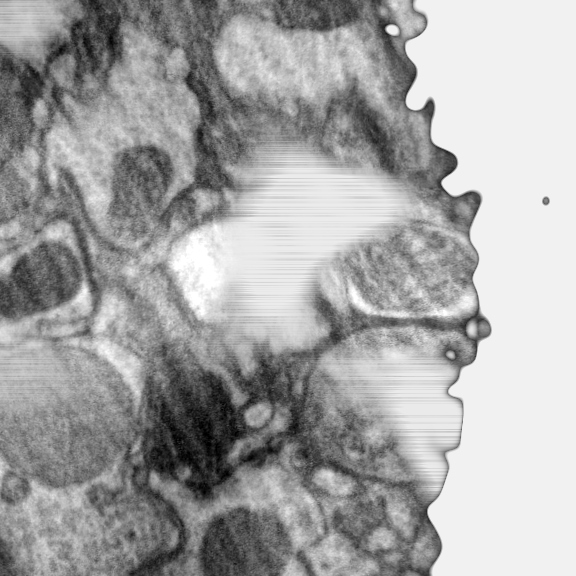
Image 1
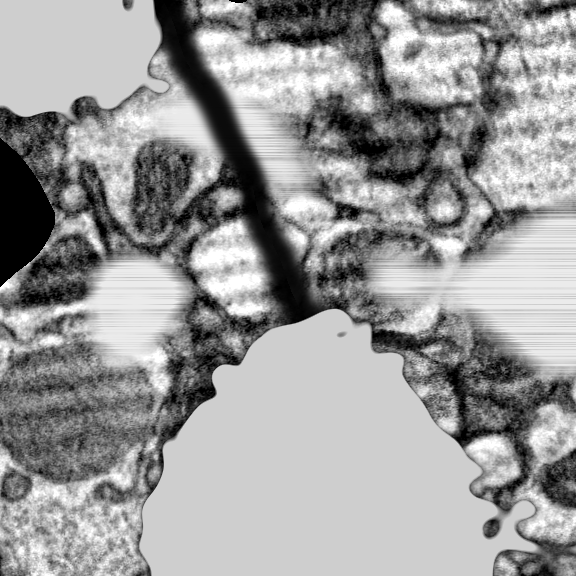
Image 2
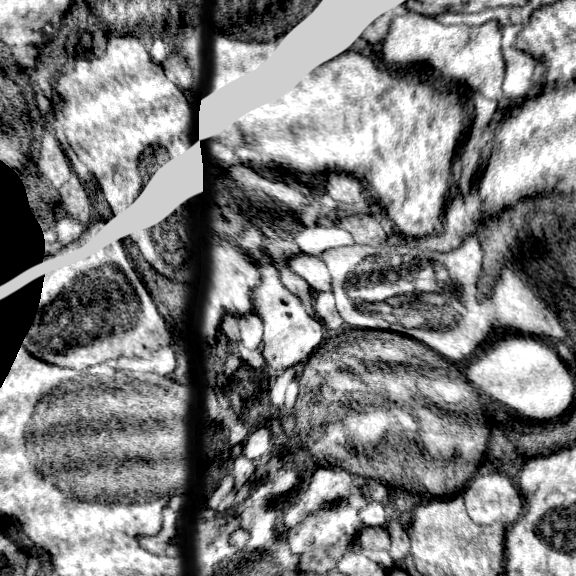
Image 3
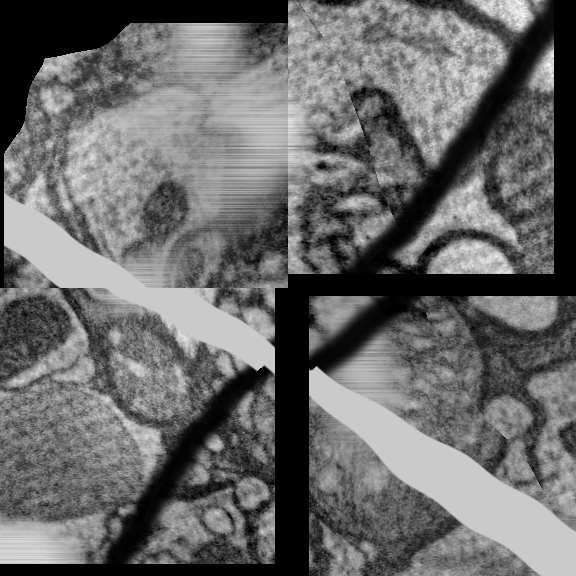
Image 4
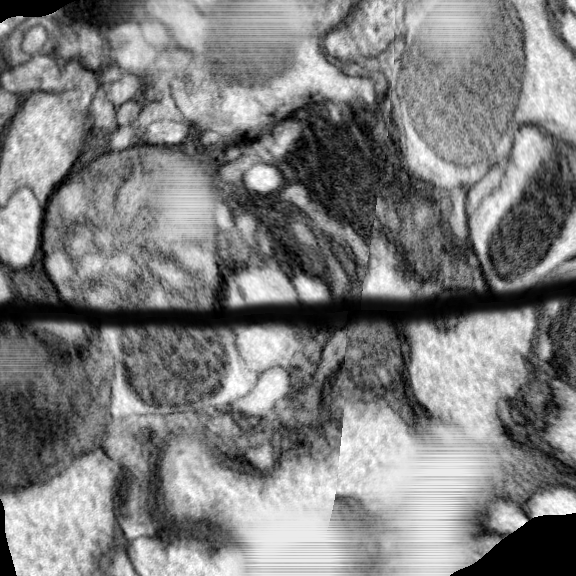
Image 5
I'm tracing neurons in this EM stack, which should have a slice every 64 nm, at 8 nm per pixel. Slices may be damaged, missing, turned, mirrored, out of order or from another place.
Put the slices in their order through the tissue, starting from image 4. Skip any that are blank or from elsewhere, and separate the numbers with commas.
4, 3, 5, 1, 2

